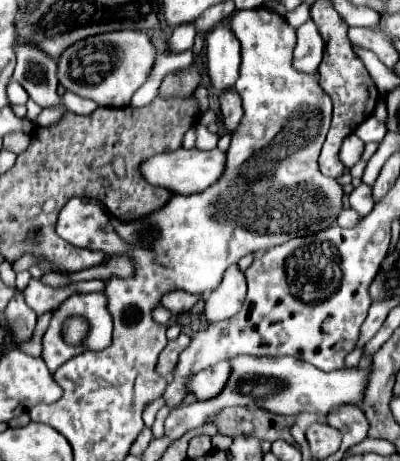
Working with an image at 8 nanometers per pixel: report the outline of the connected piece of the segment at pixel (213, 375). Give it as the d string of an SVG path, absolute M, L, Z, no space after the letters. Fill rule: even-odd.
M220 361L210 369L198 371L190 379L186 389L188 393L194 393L196 399L210 399L222 391L222 385L226 383L228 375L230 375L230 365L226 365L226 361Z

